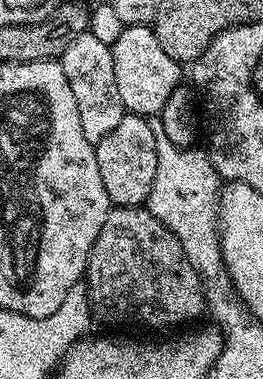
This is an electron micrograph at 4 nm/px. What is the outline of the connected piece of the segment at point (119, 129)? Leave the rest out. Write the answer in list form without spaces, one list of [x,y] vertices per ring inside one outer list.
[[[127,112],[107,136],[95,143],[98,173],[113,206],[144,206],[150,196],[150,187],[158,173],[158,144],[150,121],[143,114]]]

